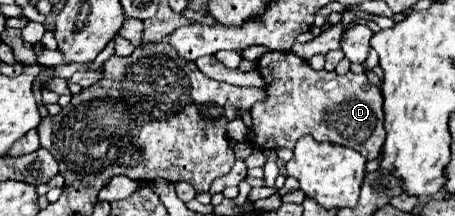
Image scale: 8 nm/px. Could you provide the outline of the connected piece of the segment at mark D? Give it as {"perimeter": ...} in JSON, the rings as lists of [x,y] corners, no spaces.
{"perimeter":[[[267,52],[257,60],[257,68],[265,80],[265,88],[269,92],[269,98],[257,106],[251,108],[253,128],[249,134],[249,140],[257,144],[257,148],[279,148],[287,146],[293,148],[295,142],[301,136],[313,136],[319,142],[333,142],[349,148],[357,148],[365,156],[365,160],[375,160],[383,148],[385,142],[385,114],[383,114],[383,98],[381,90],[373,84],[369,84],[365,72],[355,74],[347,72],[345,76],[337,76],[335,72],[327,70],[313,70],[307,60],[295,56],[293,52]]]}

